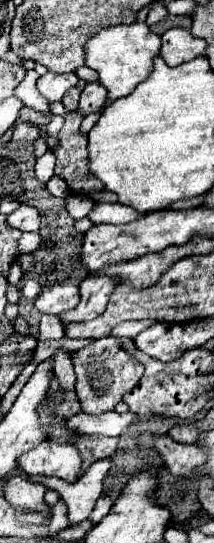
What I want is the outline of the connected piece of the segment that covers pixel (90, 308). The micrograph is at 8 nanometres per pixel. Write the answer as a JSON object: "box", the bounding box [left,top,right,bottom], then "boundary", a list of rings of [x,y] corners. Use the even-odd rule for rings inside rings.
{"box":[60,276,118,326],"boundary":[[[86,276],[80,284],[80,304],[70,312],[60,314],[60,322],[68,326],[72,322],[86,322],[98,318],[106,310],[108,298],[116,284],[118,282],[108,276]]]}

